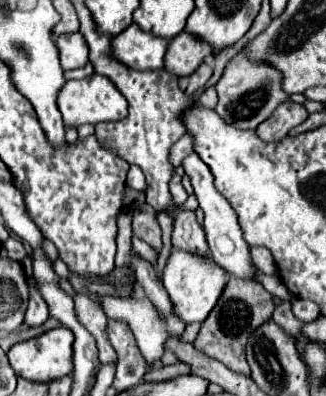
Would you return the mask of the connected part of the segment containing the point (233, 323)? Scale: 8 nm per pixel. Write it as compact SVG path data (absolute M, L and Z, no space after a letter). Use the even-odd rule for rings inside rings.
M231 276L217 306L211 310L207 320L201 324L201 330L195 338L195 348L213 360L219 360L229 370L249 376L249 366L245 360L245 338L249 338L249 334L255 328L271 320L273 310L275 310L275 302L271 294L259 282Z

